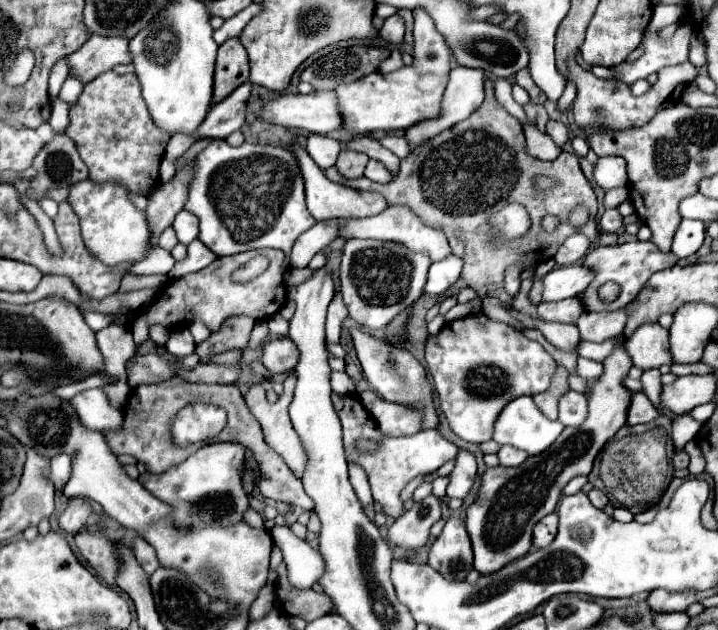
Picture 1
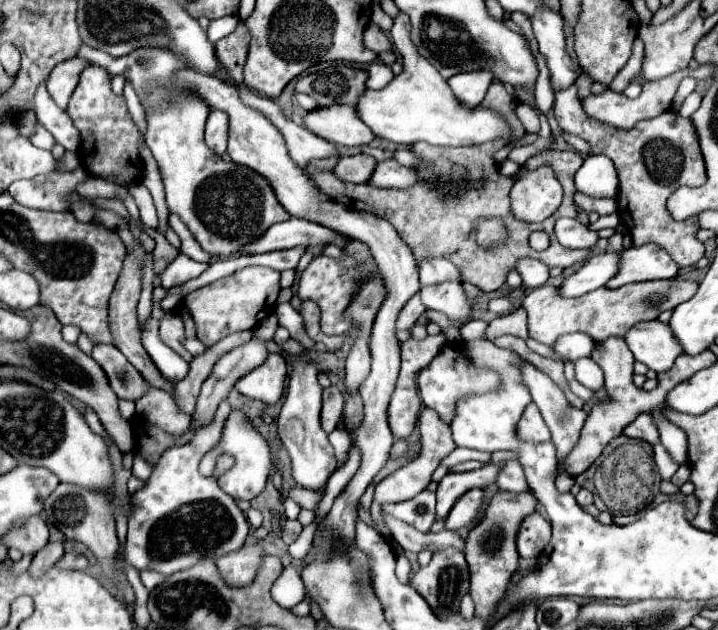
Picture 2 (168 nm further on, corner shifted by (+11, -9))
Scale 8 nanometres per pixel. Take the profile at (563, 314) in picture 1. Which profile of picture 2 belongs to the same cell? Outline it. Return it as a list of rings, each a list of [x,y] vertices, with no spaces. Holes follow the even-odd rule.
[[[518,307],[516,311],[508,313],[508,315],[500,315],[496,317],[488,329],[486,329],[486,337],[492,339],[492,337],[500,337],[504,333],[512,333],[520,339],[528,339],[528,315],[522,307]]]

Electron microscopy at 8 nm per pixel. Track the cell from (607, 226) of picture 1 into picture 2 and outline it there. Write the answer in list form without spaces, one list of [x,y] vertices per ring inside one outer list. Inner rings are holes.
[[[558,219],[556,221],[556,237],[564,247],[572,249],[588,249],[598,241],[598,233],[588,225],[582,225],[578,219]]]

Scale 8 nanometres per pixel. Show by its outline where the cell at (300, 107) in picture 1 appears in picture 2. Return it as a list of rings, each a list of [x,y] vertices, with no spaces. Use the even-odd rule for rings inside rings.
[[[348,105],[318,107],[304,117],[304,125],[318,137],[332,141],[334,145],[368,145],[374,135],[358,119],[356,111]]]

